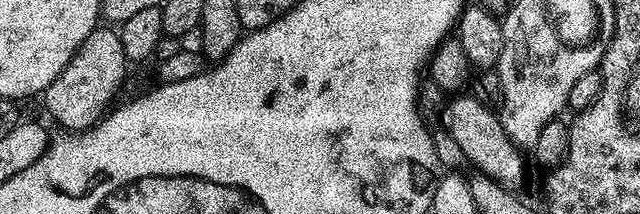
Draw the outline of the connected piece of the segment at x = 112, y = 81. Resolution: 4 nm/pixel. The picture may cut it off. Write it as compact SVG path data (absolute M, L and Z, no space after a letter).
M98 28L79 44L75 56L55 76L55 80L44 92L45 110L58 122L65 132L90 130L96 122L105 117L114 105L113 97L121 90L121 81L125 78L127 59L120 44L118 31L113 28Z

